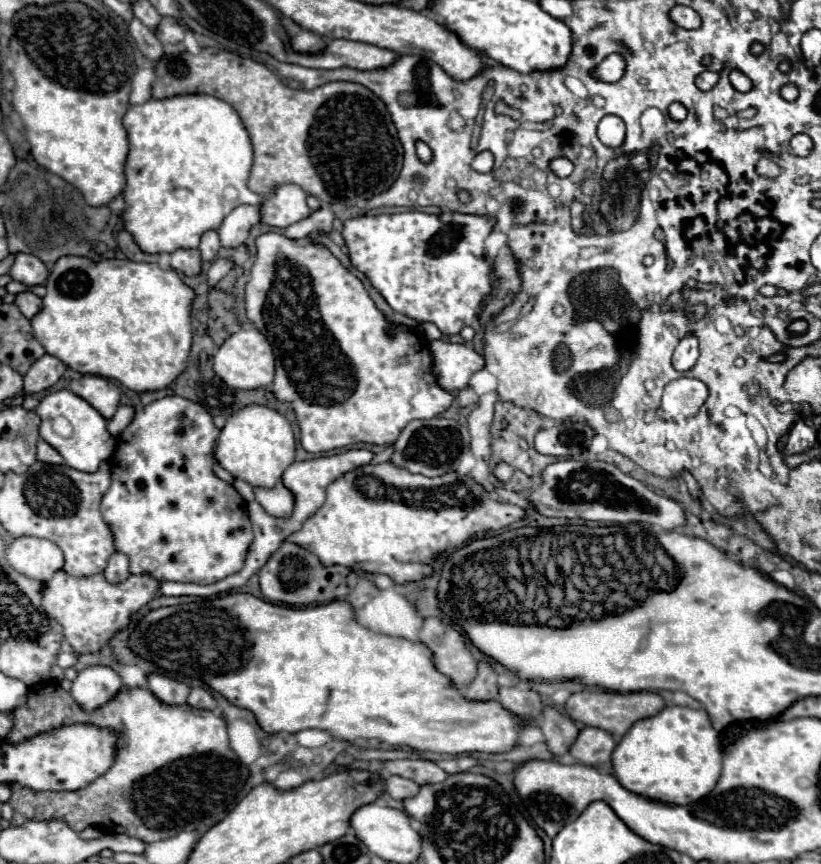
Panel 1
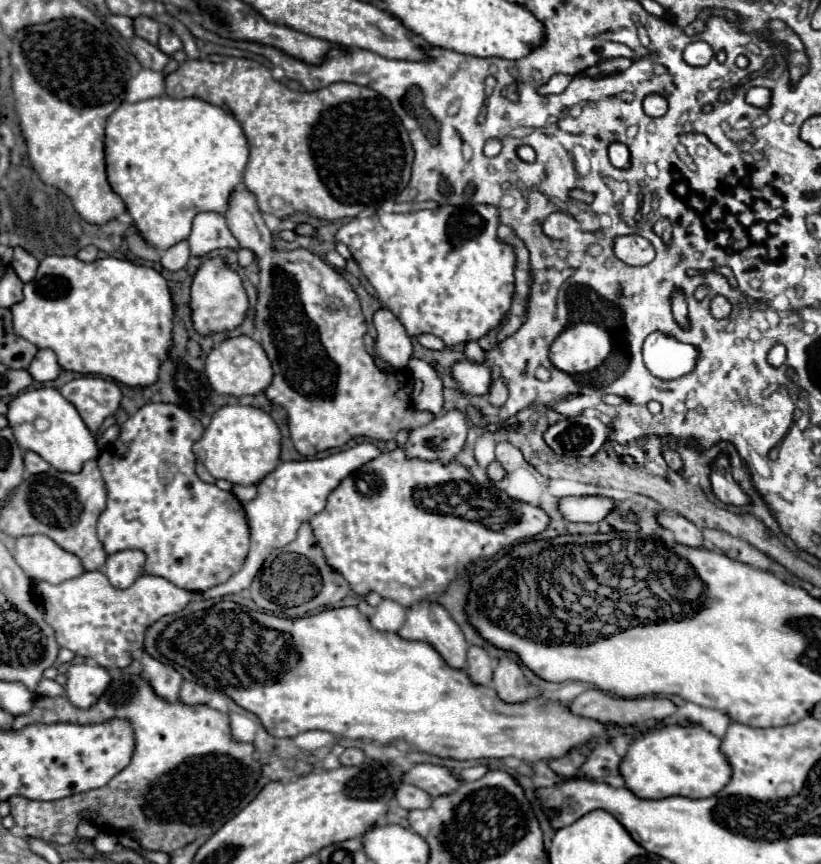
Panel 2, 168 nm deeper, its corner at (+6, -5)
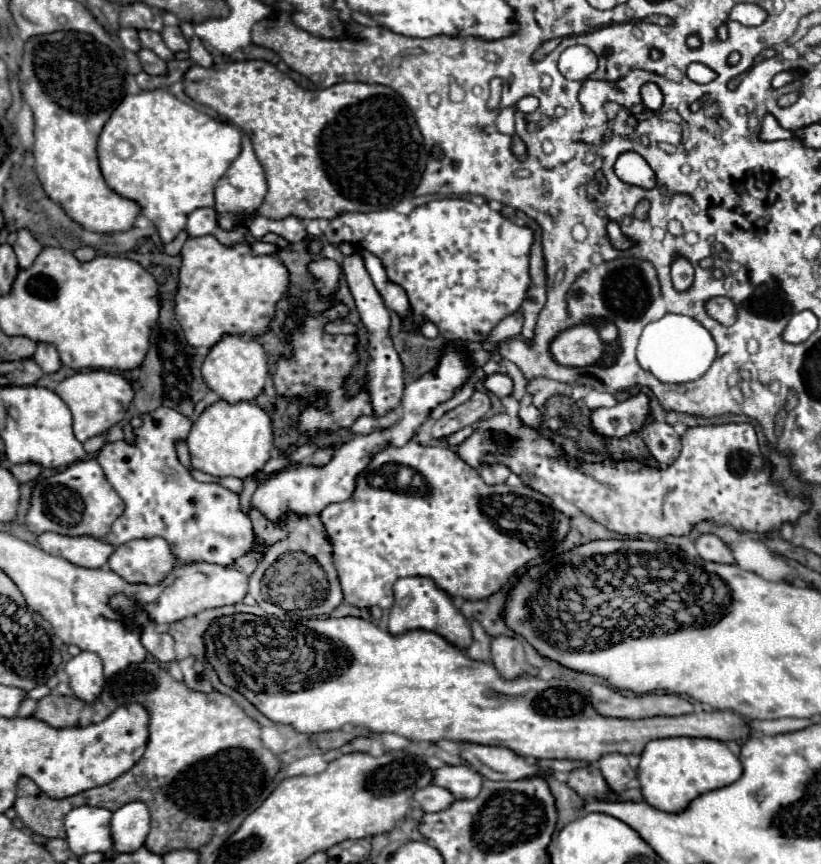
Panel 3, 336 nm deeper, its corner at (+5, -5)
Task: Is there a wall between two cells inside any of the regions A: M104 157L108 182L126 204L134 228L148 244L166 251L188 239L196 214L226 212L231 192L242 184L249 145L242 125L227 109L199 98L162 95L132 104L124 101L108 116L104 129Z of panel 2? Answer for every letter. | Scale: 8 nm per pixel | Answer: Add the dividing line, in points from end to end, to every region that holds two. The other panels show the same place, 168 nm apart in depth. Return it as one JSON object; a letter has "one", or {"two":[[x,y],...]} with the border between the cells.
{"A":"one"}

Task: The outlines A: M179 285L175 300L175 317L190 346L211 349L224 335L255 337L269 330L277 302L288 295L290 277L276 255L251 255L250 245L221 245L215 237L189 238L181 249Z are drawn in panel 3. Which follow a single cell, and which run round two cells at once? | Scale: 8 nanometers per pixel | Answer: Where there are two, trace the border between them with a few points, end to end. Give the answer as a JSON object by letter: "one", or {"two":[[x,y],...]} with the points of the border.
{"A":"one"}

